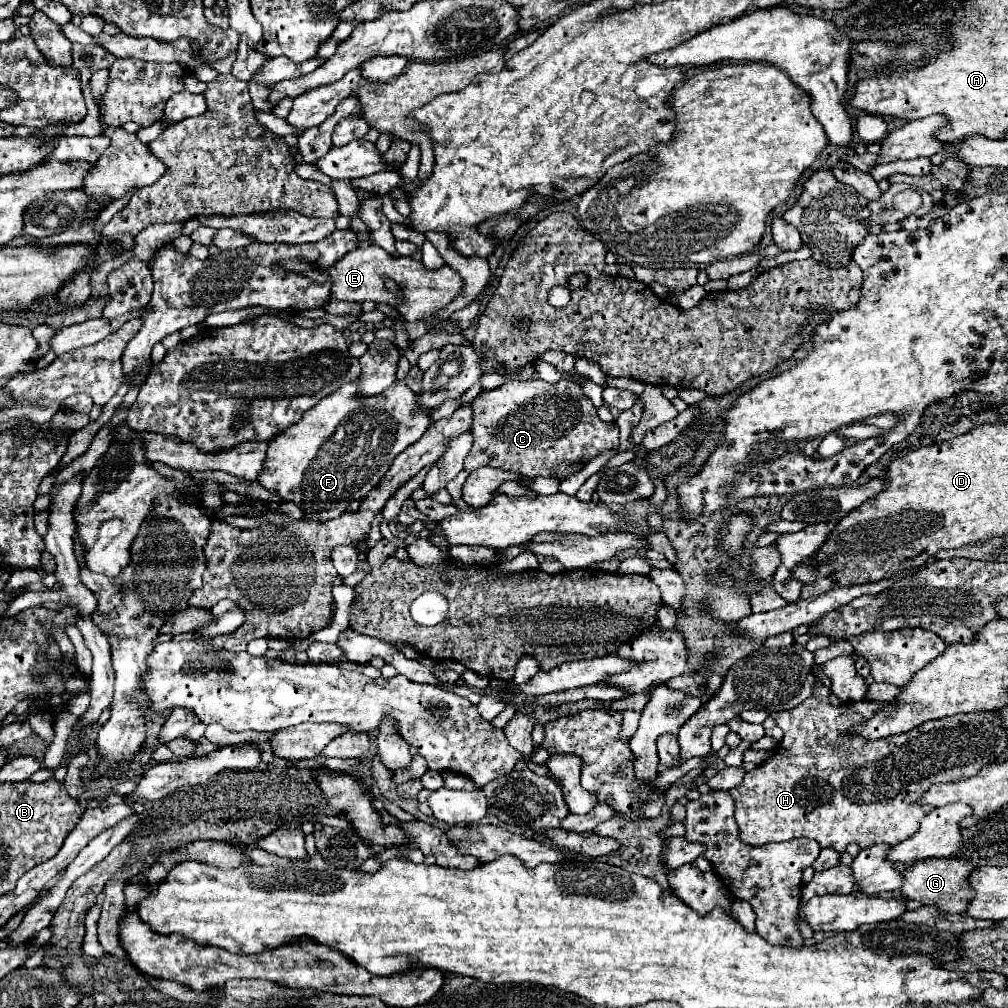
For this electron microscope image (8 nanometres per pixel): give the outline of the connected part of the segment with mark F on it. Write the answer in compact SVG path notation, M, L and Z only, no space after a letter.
M356 382L344 384L332 396L320 400L312 410L308 410L302 420L288 430L280 432L268 448L266 468L258 482L268 490L278 490L286 500L296 502L312 520L332 520L344 514L350 500L360 500L366 496L388 472L392 460L410 444L420 440L428 430L430 418L416 412L416 394L410 388L390 386L382 394L372 398L356 398Z

